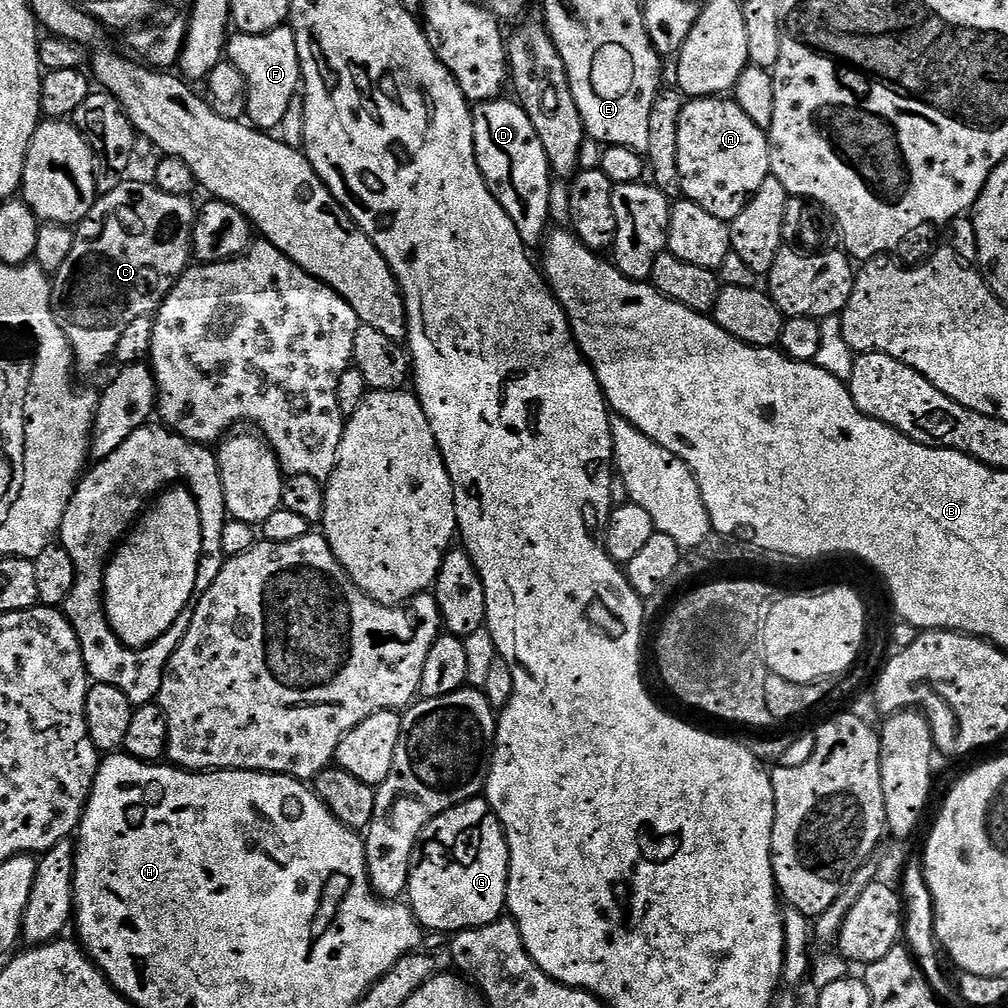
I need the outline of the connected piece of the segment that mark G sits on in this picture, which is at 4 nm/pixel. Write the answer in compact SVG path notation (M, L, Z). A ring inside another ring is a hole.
M487 799L467 800L435 816L416 843L408 875L407 903L421 929L455 934L467 928L481 928L505 915L508 903L508 840L504 828Z

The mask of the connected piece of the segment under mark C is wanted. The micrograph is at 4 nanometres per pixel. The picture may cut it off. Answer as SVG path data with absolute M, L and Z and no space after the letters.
M128 180L111 188L108 192L103 193L97 199L95 206L90 210L90 214L86 214L86 218L81 224L75 225L75 240L73 249L70 250L69 257L66 258L61 268L56 271L52 280L52 313L58 322L58 326L62 330L62 334L68 340L74 353L74 368L77 373L92 372L104 359L111 357L118 346L119 338L125 333L127 326L135 319L142 318L149 314L155 313L165 298L170 294L170 290L175 286L176 279L190 267L192 255L192 231L194 230L194 222L196 221L197 205L186 196L175 196L174 194L166 194L155 183L148 182L143 184L140 180Z

